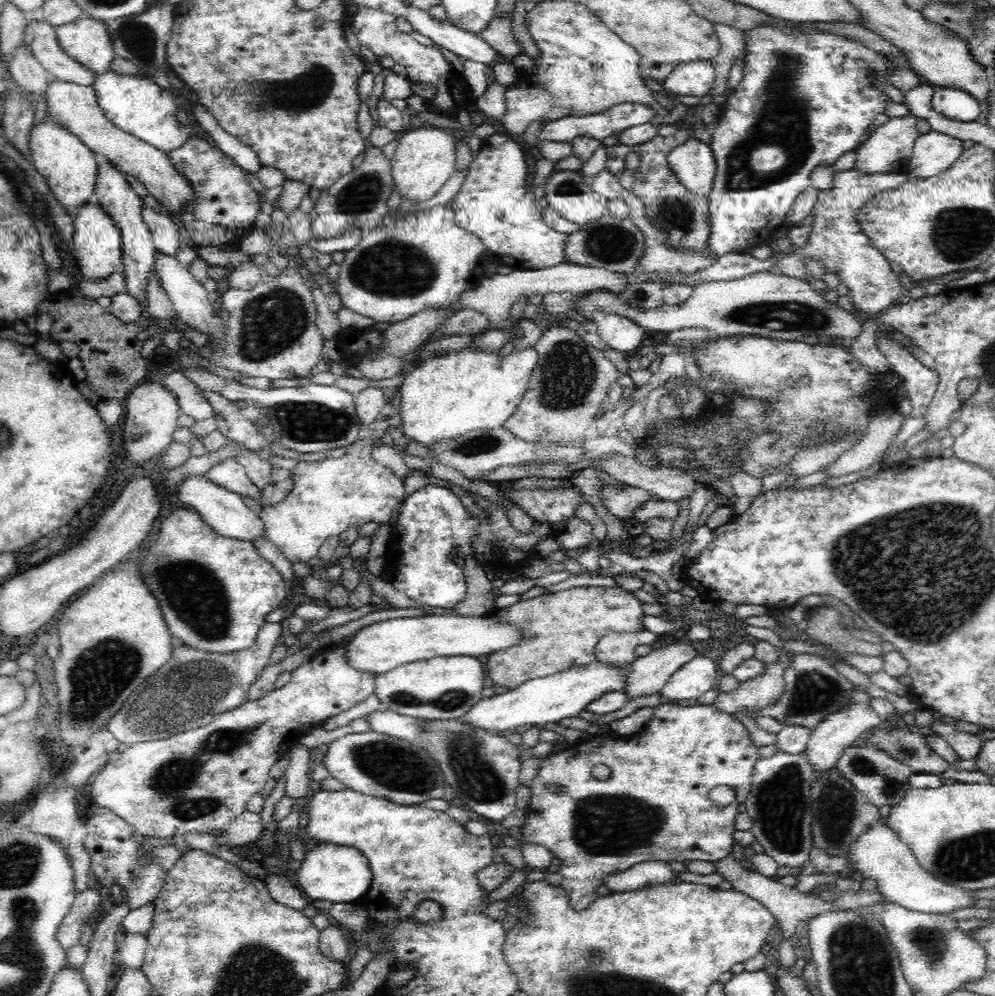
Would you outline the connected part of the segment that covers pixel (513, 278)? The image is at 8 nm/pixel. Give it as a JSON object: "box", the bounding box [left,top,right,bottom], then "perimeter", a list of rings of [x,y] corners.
{"box":[454,262,630,332],"perimeter":[[[564,262],[550,268],[520,268],[514,269],[510,273],[499,272],[493,277],[485,276],[478,288],[462,292],[462,296],[456,299],[454,303],[461,310],[476,310],[476,312],[484,314],[488,318],[489,328],[509,332],[513,330],[508,321],[512,305],[521,298],[526,300],[532,295],[544,297],[551,293],[569,293],[577,297],[584,296],[588,292],[594,292],[594,290],[608,290],[620,295],[630,284],[624,273]]]}

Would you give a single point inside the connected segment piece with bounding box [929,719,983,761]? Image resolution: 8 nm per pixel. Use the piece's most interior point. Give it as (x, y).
(966, 745)

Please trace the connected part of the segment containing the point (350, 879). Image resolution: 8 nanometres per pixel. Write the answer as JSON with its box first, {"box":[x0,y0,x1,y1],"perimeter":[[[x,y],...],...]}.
{"box":[297,843,372,903],"perimeter":[[[334,843],[318,844],[306,854],[297,870],[298,888],[310,900],[355,903],[370,888],[372,873],[367,858],[357,849]]]}

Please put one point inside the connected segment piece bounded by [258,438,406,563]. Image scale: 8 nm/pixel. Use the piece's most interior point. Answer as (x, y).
(328, 497)

